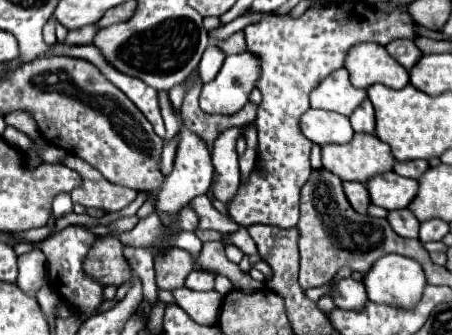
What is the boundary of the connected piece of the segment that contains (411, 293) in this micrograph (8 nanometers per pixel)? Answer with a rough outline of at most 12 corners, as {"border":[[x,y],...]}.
{"border":[[391,253],[363,277],[369,301],[409,309],[427,279]]}

